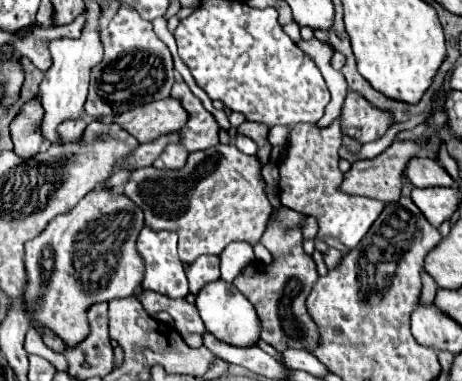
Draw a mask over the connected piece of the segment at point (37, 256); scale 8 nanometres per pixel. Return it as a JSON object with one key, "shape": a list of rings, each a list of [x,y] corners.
{"shape":[[[107,188],[91,190],[69,214],[61,214],[49,222],[37,238],[25,242],[25,272],[27,284],[23,292],[25,312],[31,326],[41,334],[43,328],[51,330],[65,342],[67,348],[77,346],[89,334],[89,322],[85,318],[89,306],[97,302],[111,302],[113,298],[127,298],[137,292],[143,278],[143,262],[135,250],[137,236],[143,228],[141,210],[125,196]]]}

